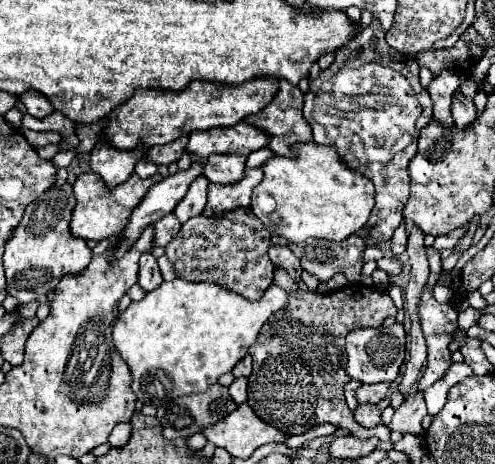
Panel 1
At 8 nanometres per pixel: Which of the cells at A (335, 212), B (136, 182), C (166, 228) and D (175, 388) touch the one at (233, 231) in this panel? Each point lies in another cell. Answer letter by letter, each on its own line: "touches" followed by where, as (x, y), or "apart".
A: touches (260, 220)
B: apart
C: touches (174, 236)
D: touches (226, 288)

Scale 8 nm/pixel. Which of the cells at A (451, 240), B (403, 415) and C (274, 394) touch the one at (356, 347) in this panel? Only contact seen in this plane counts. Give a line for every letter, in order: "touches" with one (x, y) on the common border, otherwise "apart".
A: apart
B: apart
C: touches (345, 347)

